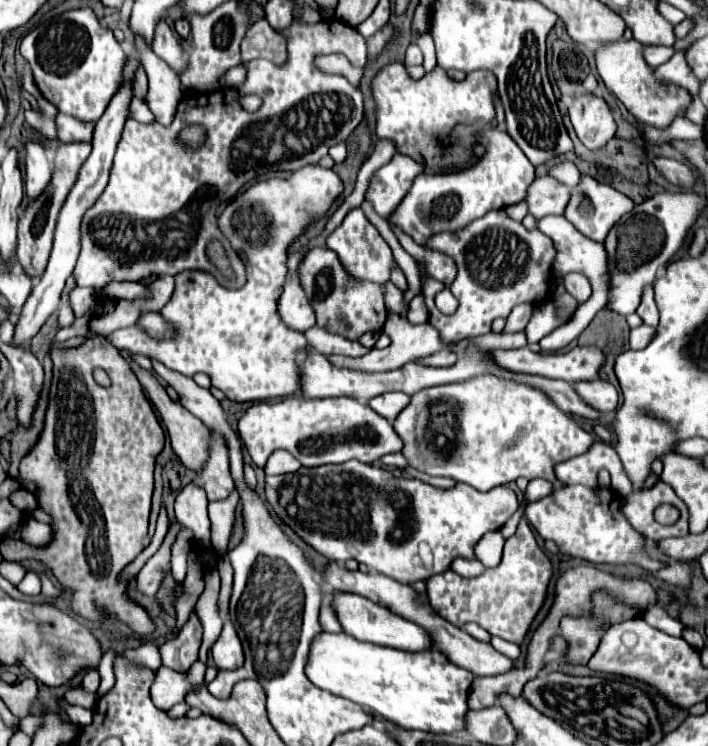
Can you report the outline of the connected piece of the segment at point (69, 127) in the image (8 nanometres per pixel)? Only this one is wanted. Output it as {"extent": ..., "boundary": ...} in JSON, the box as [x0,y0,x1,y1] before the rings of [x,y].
{"extent":[56,114,94,142],"boundary":[[[58,114],[56,126],[58,126],[60,142],[80,142],[80,140],[90,142],[90,136],[94,130],[94,124],[82,124],[82,122],[72,120],[70,116],[64,116],[64,114]]]}

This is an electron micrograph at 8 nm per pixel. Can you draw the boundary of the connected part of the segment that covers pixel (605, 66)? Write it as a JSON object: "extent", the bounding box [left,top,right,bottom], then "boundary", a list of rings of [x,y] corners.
{"extent":[596,40,690,128],"boundary":[[[616,40],[616,42],[602,44],[596,50],[598,74],[604,80],[608,92],[612,92],[632,116],[656,128],[666,128],[674,120],[674,112],[678,112],[682,104],[690,104],[690,94],[680,86],[670,88],[670,94],[654,92],[654,74],[652,68],[644,62],[642,48],[644,46],[636,40]]]}

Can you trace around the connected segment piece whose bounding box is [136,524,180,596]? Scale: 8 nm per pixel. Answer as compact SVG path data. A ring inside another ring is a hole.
M180 524L172 526L164 538L164 544L160 546L160 550L146 562L146 566L140 570L140 574L136 576L136 590L140 594L146 596L154 596L158 590L158 584L162 582L166 570L170 568L170 546L174 542L176 532L180 530Z

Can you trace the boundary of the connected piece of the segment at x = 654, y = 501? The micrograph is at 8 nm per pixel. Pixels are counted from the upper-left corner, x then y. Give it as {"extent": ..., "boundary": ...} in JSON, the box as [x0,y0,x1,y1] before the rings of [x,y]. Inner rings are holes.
{"extent":[622,482,688,540],"boundary":[[[658,482],[648,492],[630,494],[623,498],[622,512],[625,516],[630,516],[630,524],[634,524],[638,532],[654,540],[662,540],[670,536],[684,536],[688,532],[688,510],[682,504],[682,500],[674,494],[674,490],[664,482]],[[662,504],[670,504],[678,508],[680,518],[674,524],[664,526],[654,518],[654,510]]]}

